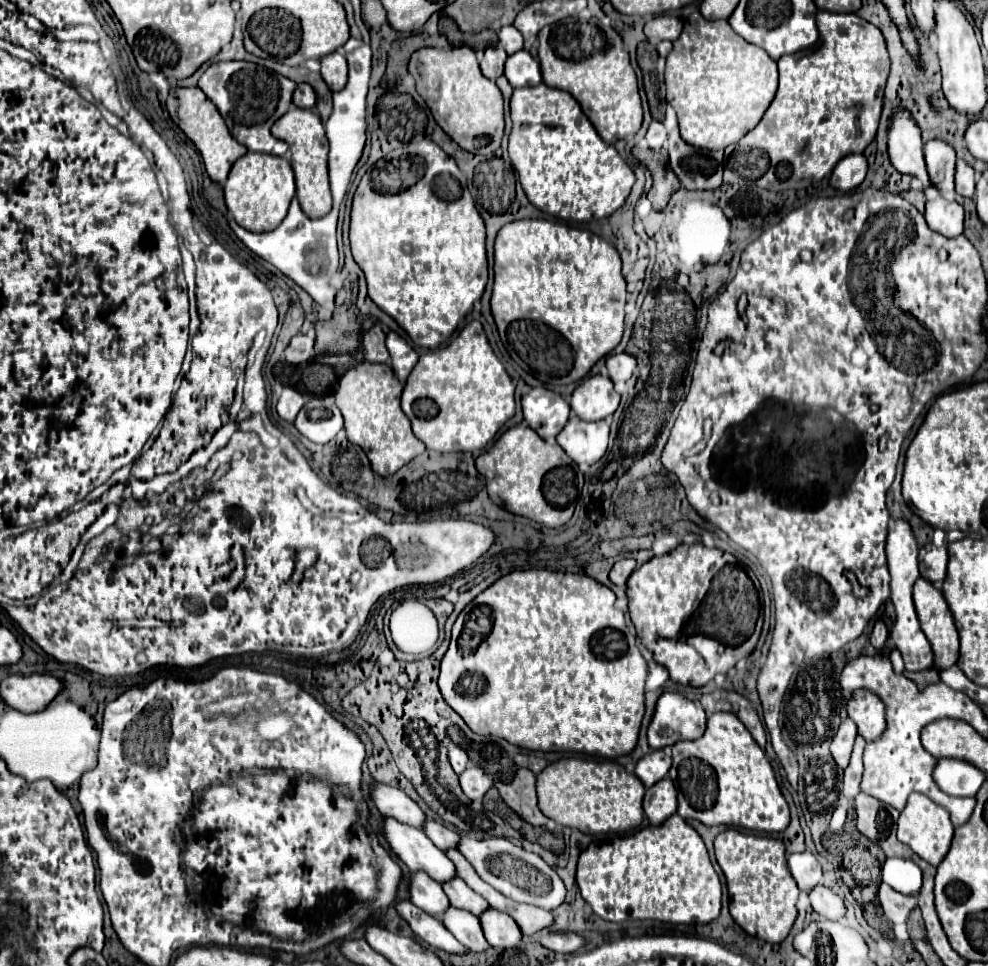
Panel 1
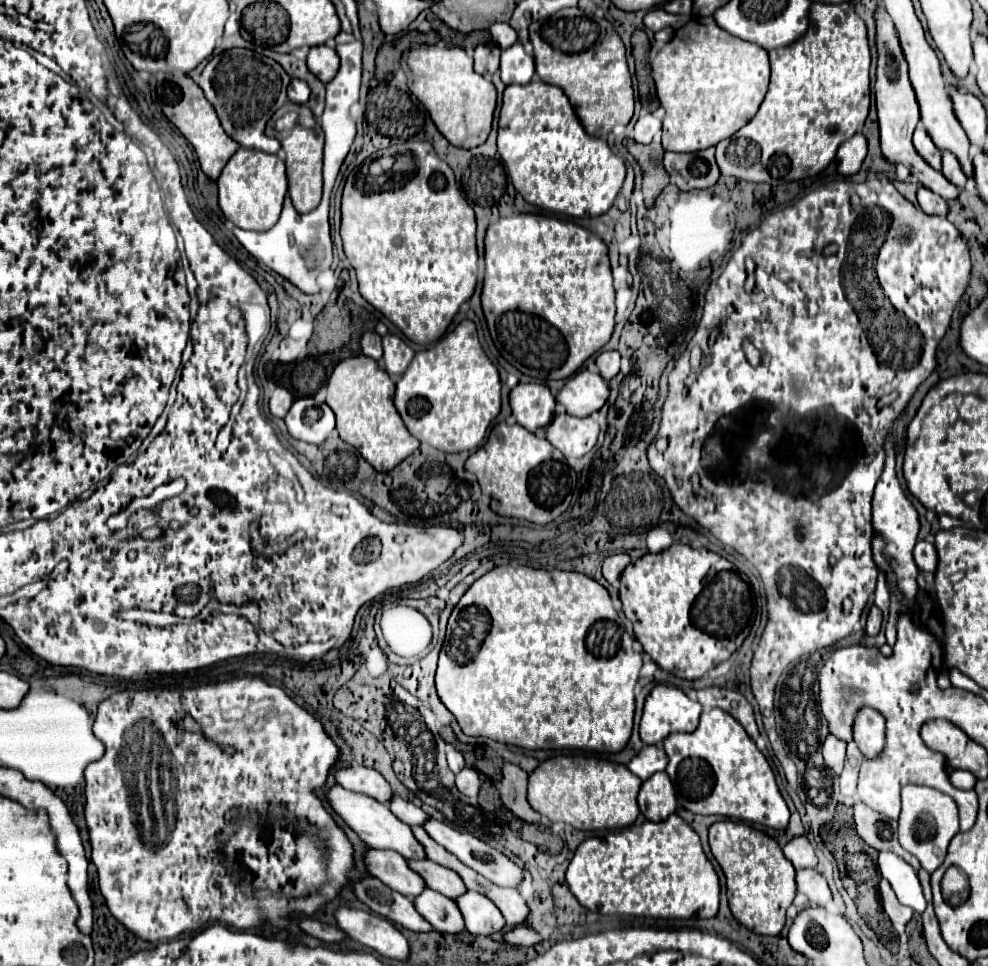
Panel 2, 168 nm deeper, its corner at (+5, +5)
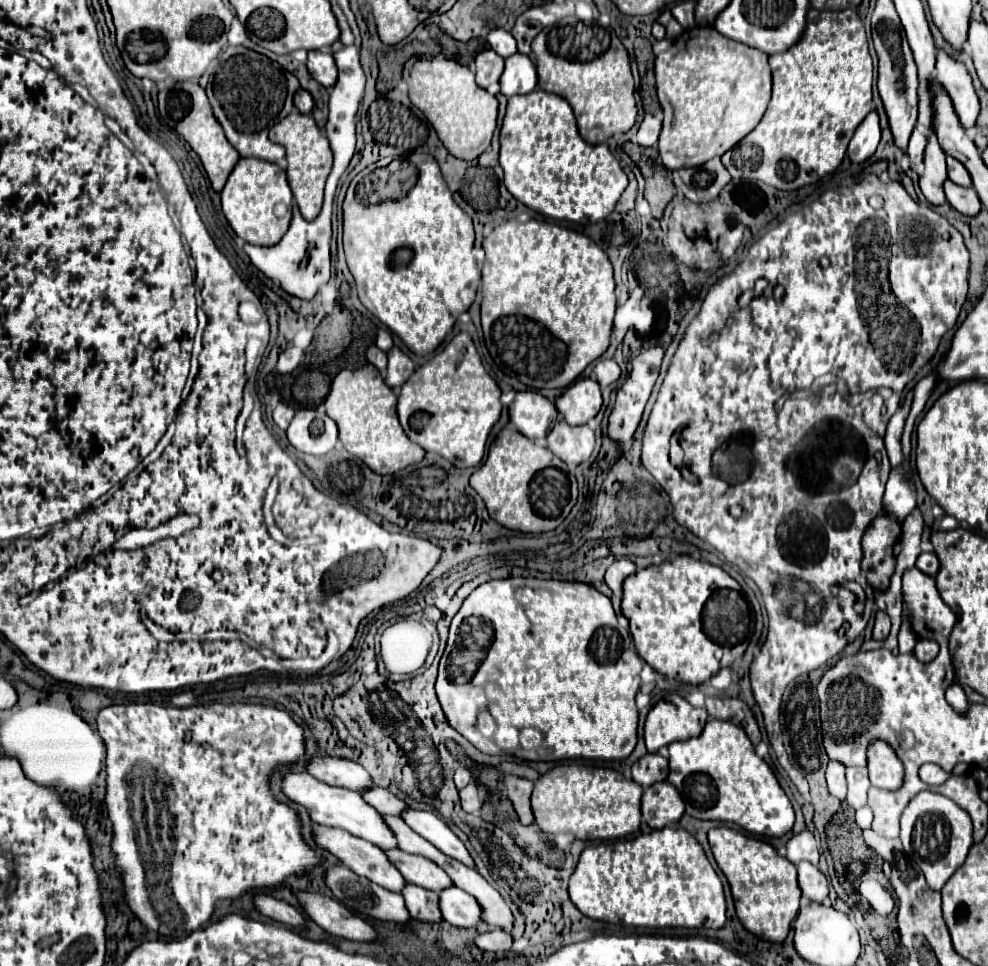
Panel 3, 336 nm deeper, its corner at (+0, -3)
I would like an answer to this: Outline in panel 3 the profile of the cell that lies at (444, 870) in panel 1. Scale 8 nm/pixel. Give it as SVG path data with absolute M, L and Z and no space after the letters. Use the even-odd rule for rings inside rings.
M290 772L280 780L280 790L284 792L284 796L300 806L304 806L312 818L312 822L318 822L322 826L332 826L332 828L342 828L358 838L364 838L372 844L376 844L382 850L388 848L396 848L394 842L394 834L390 834L390 830L386 830L386 824L382 822L382 816L368 806L362 796L354 790L346 790L342 786L330 786L326 782L320 782L316 778L312 778L306 772Z

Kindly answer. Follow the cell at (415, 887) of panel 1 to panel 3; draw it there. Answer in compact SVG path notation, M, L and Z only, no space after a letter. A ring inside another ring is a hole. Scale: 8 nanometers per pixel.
M312 824L312 838L314 838L314 842L322 850L334 854L344 866L348 866L350 870L354 870L358 876L364 876L364 878L368 878L368 880L372 880L372 882L376 882L376 884L392 890L392 892L400 892L402 886L406 884L406 880L402 878L402 874L398 874L398 870L390 864L390 860L386 858L386 854L378 846L374 846L374 844L362 840L362 838L356 838L356 836L352 836L346 830Z

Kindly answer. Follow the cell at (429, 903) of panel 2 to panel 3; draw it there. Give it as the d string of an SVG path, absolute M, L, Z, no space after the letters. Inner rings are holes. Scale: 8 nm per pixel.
M404 884L400 894L404 896L406 908L408 908L408 912L410 912L410 916L414 920L430 922L430 924L442 922L442 914L438 910L438 896L436 896L436 892L420 888L420 886L414 886L414 884Z

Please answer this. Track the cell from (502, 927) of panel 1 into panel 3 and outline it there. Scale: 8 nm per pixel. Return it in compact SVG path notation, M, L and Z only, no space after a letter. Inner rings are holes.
M450 886L446 890L438 892L438 904L442 910L442 918L458 928L476 928L480 920L478 902L470 898L464 890L458 890L456 886Z

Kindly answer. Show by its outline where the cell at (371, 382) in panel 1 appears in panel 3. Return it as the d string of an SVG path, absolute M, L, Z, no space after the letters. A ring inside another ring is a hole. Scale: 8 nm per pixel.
M372 364L338 372L324 406L326 414L338 424L344 448L376 474L394 474L424 458L424 450L406 438L398 422L396 394L386 386L382 374Z

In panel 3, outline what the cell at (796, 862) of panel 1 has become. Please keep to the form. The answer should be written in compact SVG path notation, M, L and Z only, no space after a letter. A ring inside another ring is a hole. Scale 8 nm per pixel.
M802 830L802 832L798 832L798 834L794 834L790 840L788 840L788 844L786 844L786 848L788 848L788 854L786 854L786 858L792 862L792 864L798 864L800 860L808 860L808 862L812 862L812 864L818 864L818 845L814 836L812 836L812 832L808 832L808 830Z

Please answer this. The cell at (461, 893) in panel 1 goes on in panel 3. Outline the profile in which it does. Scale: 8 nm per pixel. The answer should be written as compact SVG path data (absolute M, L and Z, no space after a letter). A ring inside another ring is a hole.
M396 848L386 850L386 856L410 884L416 884L416 886L422 886L434 892L444 890L446 886L452 886L444 870L424 856L414 856L414 854L396 850Z

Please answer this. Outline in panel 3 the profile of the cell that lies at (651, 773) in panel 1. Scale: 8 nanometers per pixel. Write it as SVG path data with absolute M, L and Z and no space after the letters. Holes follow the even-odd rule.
M646 754L632 766L632 778L640 786L650 786L654 782L666 780L668 760L662 754Z

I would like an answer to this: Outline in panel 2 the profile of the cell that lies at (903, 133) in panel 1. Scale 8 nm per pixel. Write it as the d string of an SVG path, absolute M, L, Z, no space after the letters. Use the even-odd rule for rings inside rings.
M877 8L875 18L877 18L877 50L879 50L875 98L877 98L877 112L879 112L881 152L883 152L885 160L889 160L893 164L907 166L911 170L911 174L915 174L925 188L933 190L935 194L943 196L945 200L953 200L953 198L957 198L959 188L953 186L951 182L947 182L941 171L932 169L933 173L931 172L929 174L929 166L925 164L925 160L913 148L911 138L913 138L915 126L919 122L919 106L917 106L917 100L915 100L915 92L911 88L911 82L907 78L907 62L905 62L905 58L901 54L899 40L897 40L895 30L893 30L893 22L887 18L885 8Z

